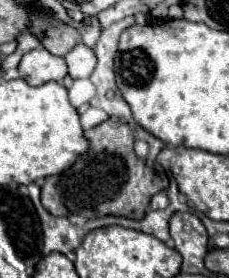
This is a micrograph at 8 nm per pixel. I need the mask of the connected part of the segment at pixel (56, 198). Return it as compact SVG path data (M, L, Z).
M107 119L101 125L87 129L85 139L89 141L87 153L83 153L69 169L59 175L47 177L41 187L43 207L57 217L71 213L87 219L121 215L129 219L141 219L151 197L163 189L159 177L141 161L133 151L133 131L119 119Z

